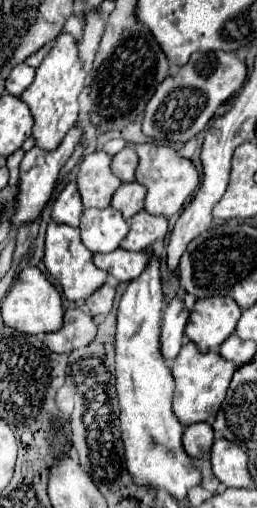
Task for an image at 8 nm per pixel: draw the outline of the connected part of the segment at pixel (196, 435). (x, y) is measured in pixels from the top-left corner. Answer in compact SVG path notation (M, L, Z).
M197 422L197 424L185 428L183 448L185 448L185 452L187 452L189 456L197 458L197 456L201 456L203 452L209 452L209 450L211 450L213 440L215 440L213 428L211 428L207 422Z

